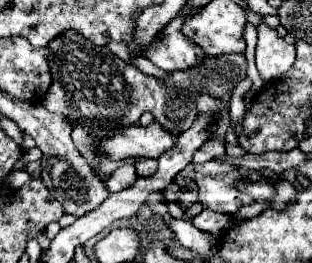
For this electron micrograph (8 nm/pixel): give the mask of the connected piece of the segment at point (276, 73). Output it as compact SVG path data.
M267 24L257 26L257 70L263 80L281 78L295 62L295 46L277 34L277 30Z

